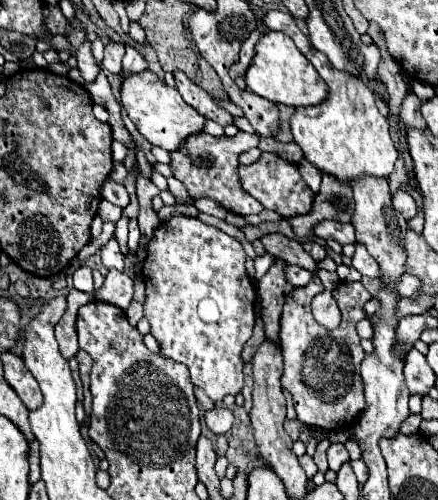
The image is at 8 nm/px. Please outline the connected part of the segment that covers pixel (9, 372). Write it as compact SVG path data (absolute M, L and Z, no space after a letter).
M4 353L2 361L4 361L4 379L12 385L12 389L16 389L16 393L30 411L38 409L42 405L42 393L32 373L28 373L24 361L14 353Z

